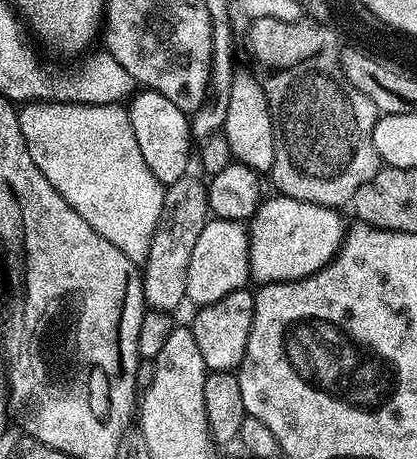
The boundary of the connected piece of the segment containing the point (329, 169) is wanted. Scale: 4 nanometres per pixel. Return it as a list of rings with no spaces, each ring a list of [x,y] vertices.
[[[257,18],[246,26],[247,52],[255,63],[253,75],[267,99],[275,131],[277,154],[269,173],[270,179],[279,180],[274,191],[280,196],[336,210],[342,209],[342,204],[343,207],[350,205],[353,194],[379,172],[381,161],[373,146],[377,109],[361,90],[351,85],[349,78],[345,78],[343,64],[339,61],[341,43],[336,35],[331,36],[331,26],[310,18],[293,21]]]

